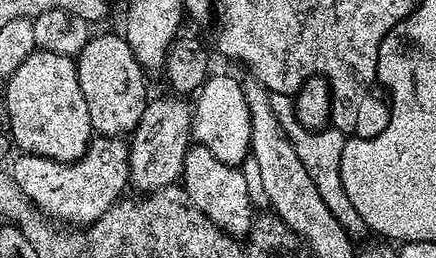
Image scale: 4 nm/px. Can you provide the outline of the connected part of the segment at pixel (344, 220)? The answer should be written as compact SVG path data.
M269 93L271 109L278 119L279 127L287 135L297 151L297 157L301 157L301 165L313 177L313 185L317 185L317 193L321 193L321 201L329 205L329 213L339 219L339 223L347 231L348 235L358 237L364 234L365 228L357 209L353 209L353 201L345 193L345 185L341 185L341 153L345 142L344 132L338 131L335 127L327 125L322 130L311 130L298 123L294 112L294 98L287 94Z

